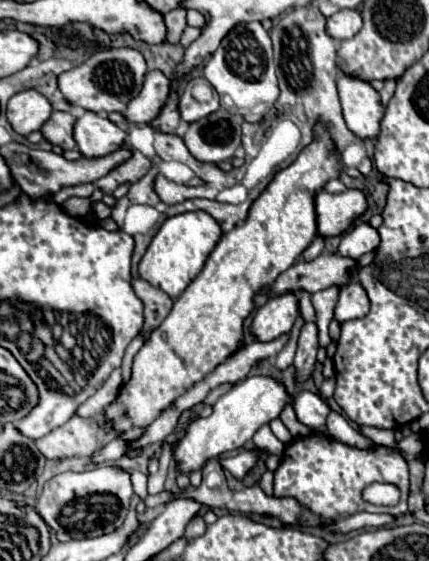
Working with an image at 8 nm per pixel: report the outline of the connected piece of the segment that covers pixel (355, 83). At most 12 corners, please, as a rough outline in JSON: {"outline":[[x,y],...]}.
{"outline":[[340,76],[348,130],[378,138],[384,106],[368,82]]}

